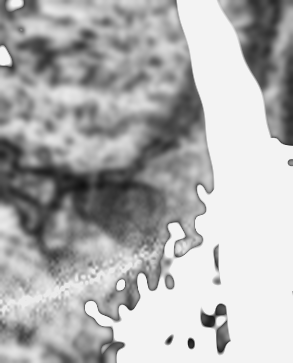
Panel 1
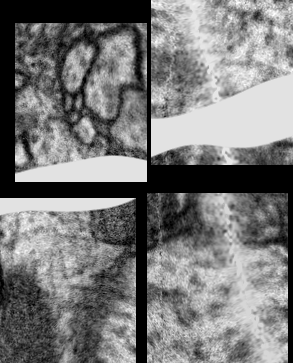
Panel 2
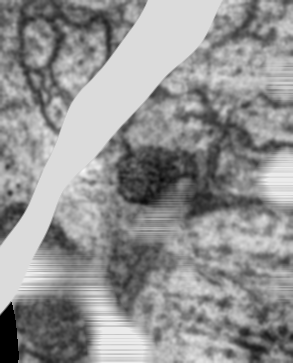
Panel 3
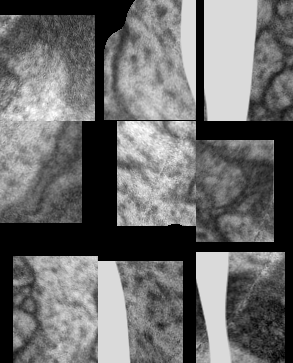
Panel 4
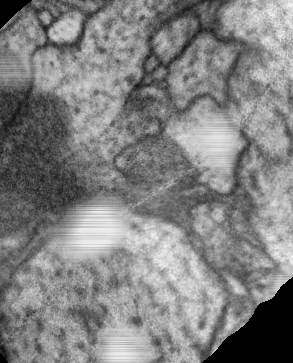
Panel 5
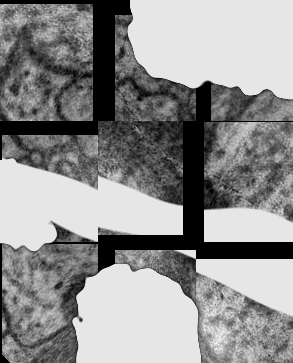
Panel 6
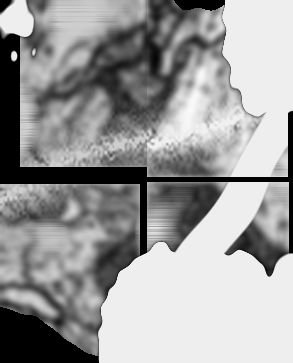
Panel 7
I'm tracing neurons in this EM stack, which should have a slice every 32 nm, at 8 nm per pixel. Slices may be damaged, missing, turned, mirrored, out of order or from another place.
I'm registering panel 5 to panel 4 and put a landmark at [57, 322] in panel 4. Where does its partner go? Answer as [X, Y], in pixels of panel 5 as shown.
[130, 41]

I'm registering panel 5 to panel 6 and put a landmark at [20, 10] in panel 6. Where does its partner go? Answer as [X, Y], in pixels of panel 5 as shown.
[276, 43]

